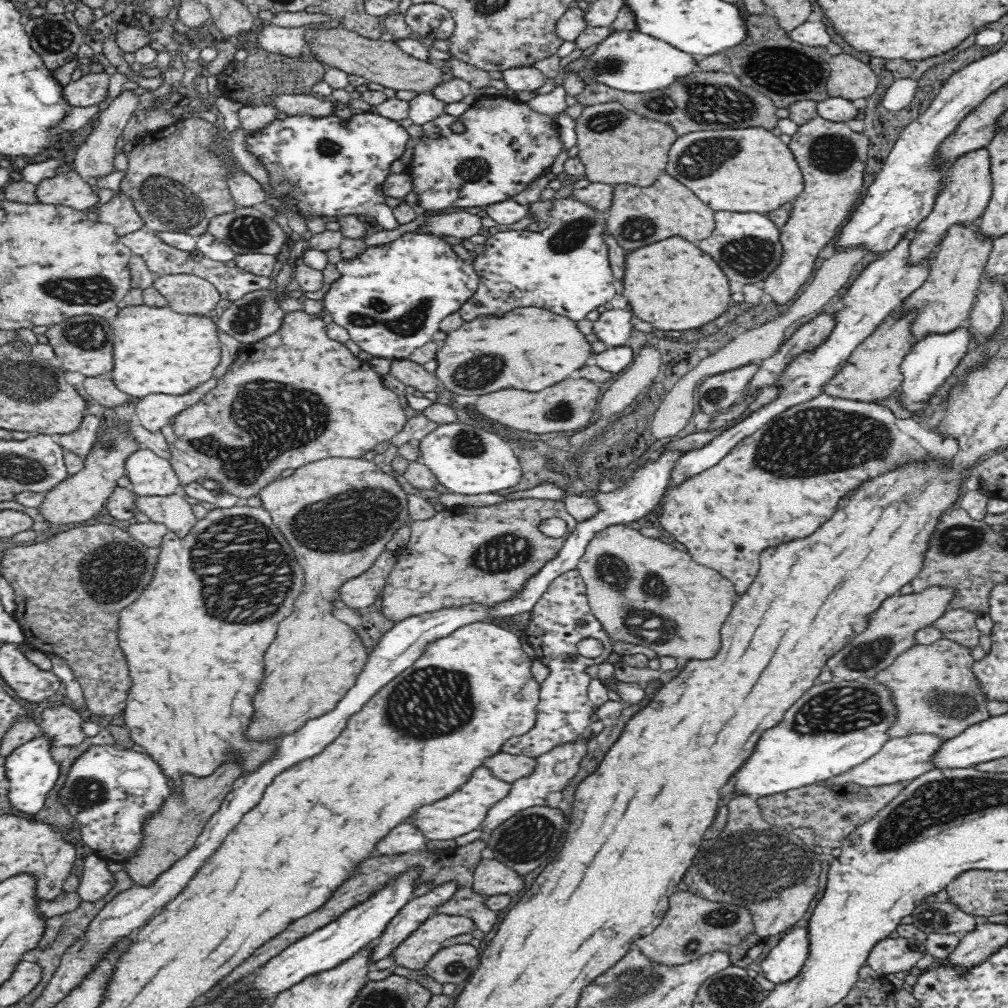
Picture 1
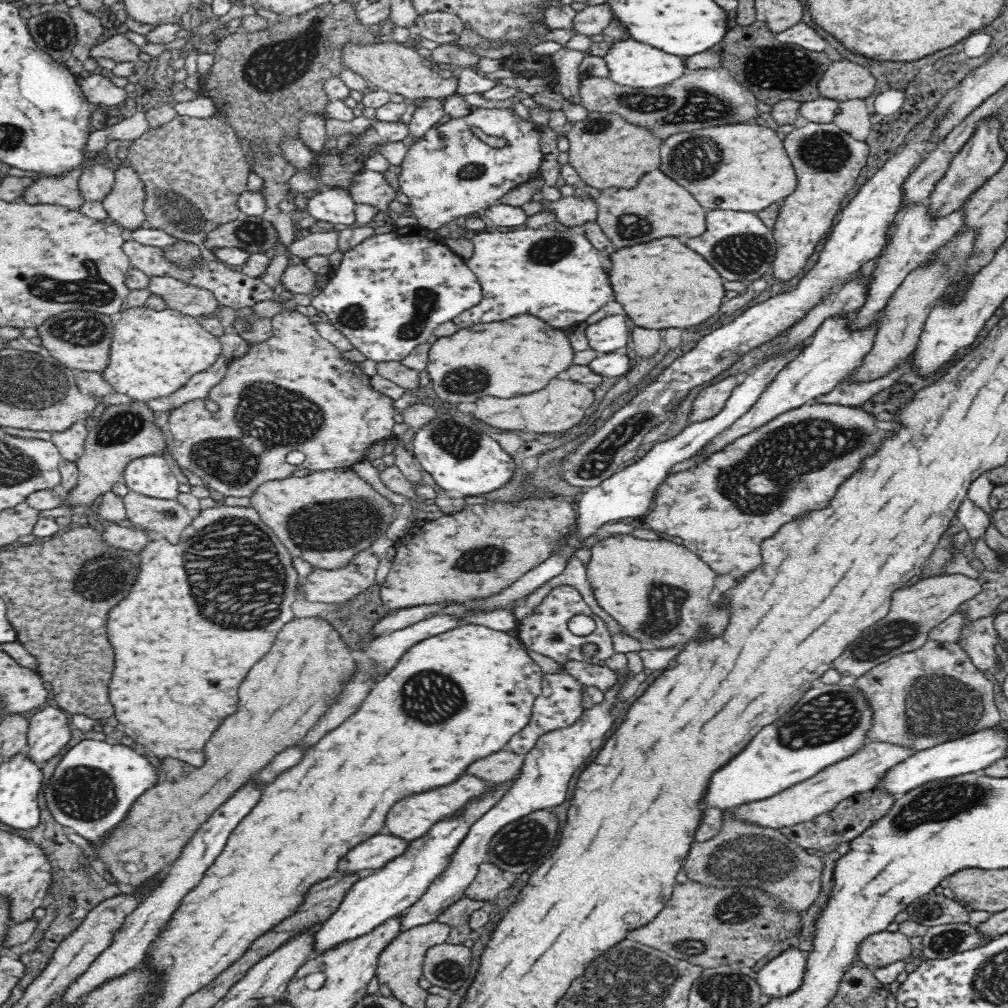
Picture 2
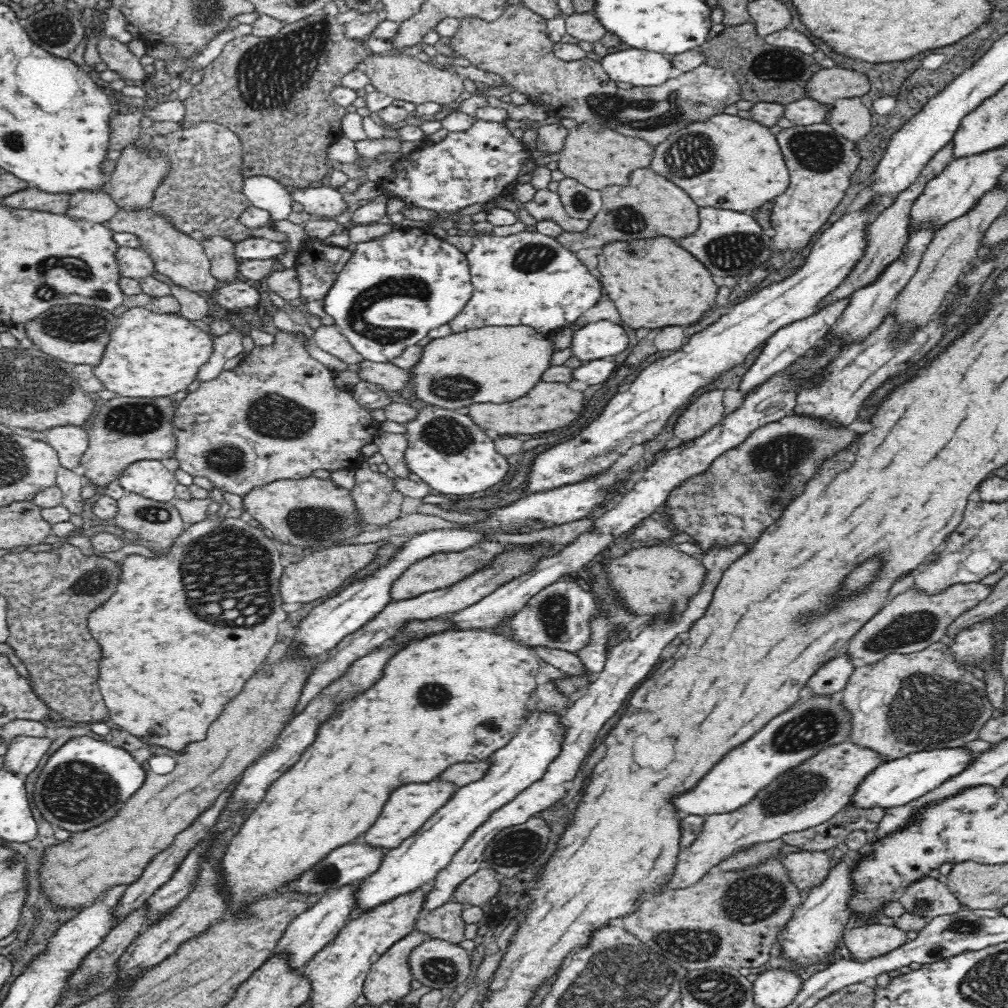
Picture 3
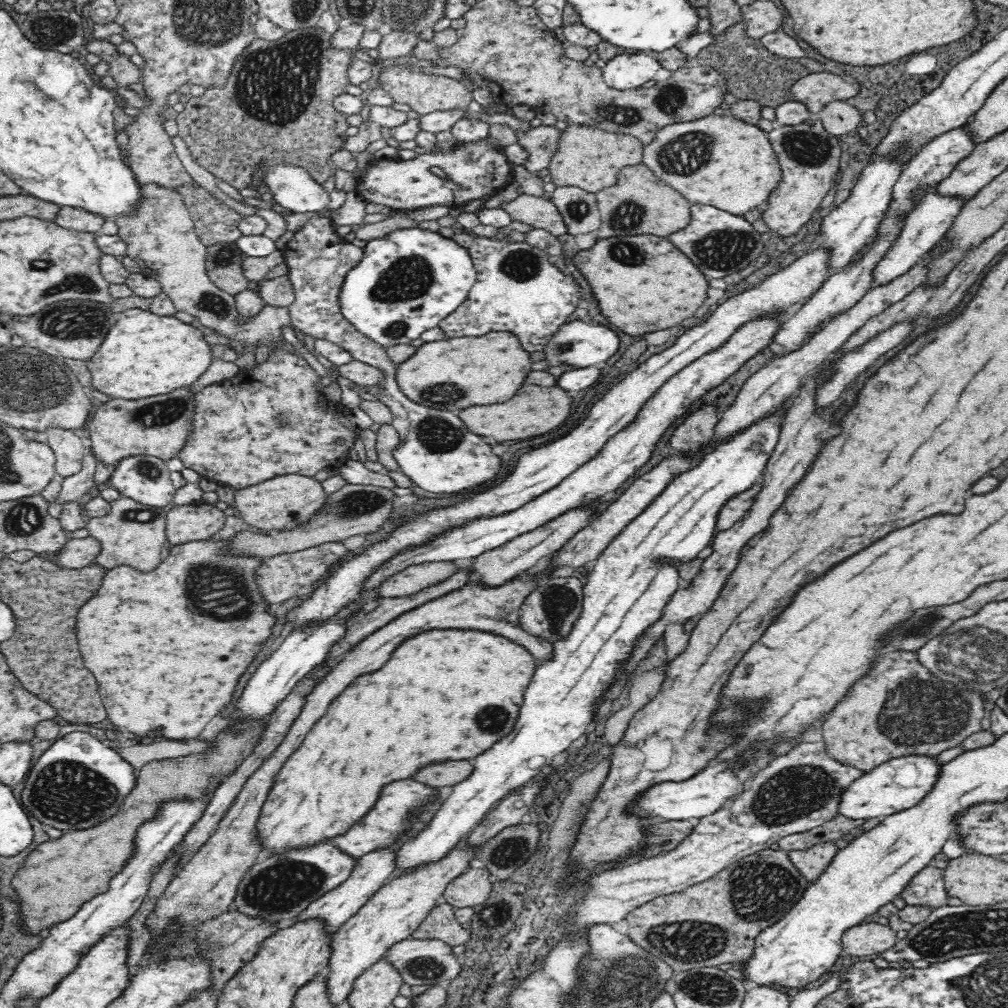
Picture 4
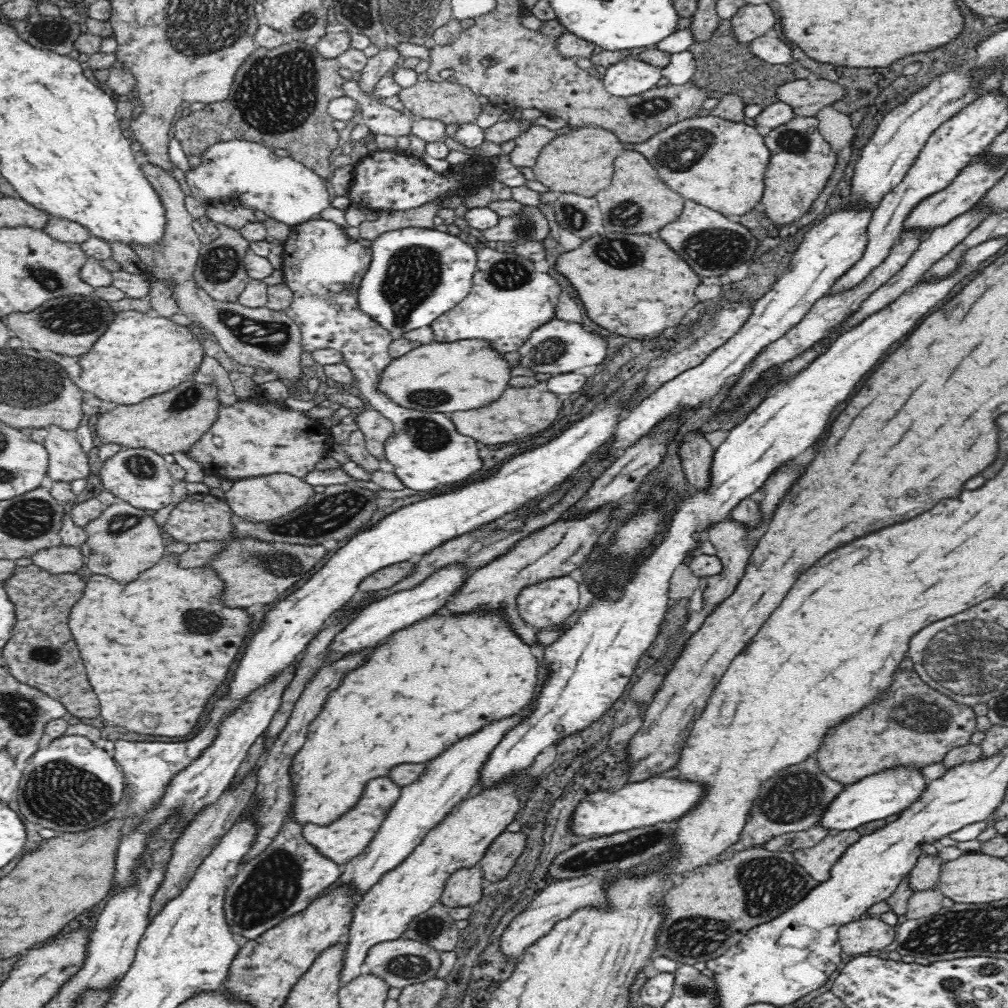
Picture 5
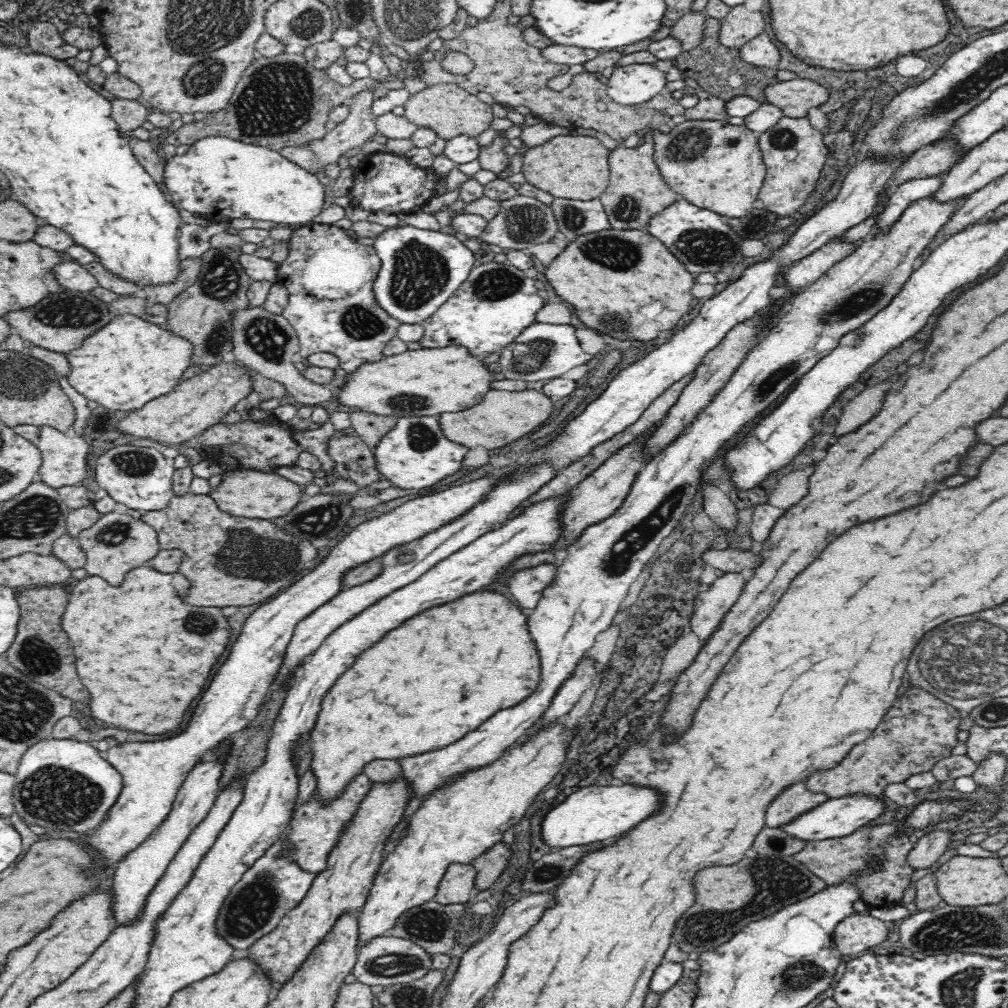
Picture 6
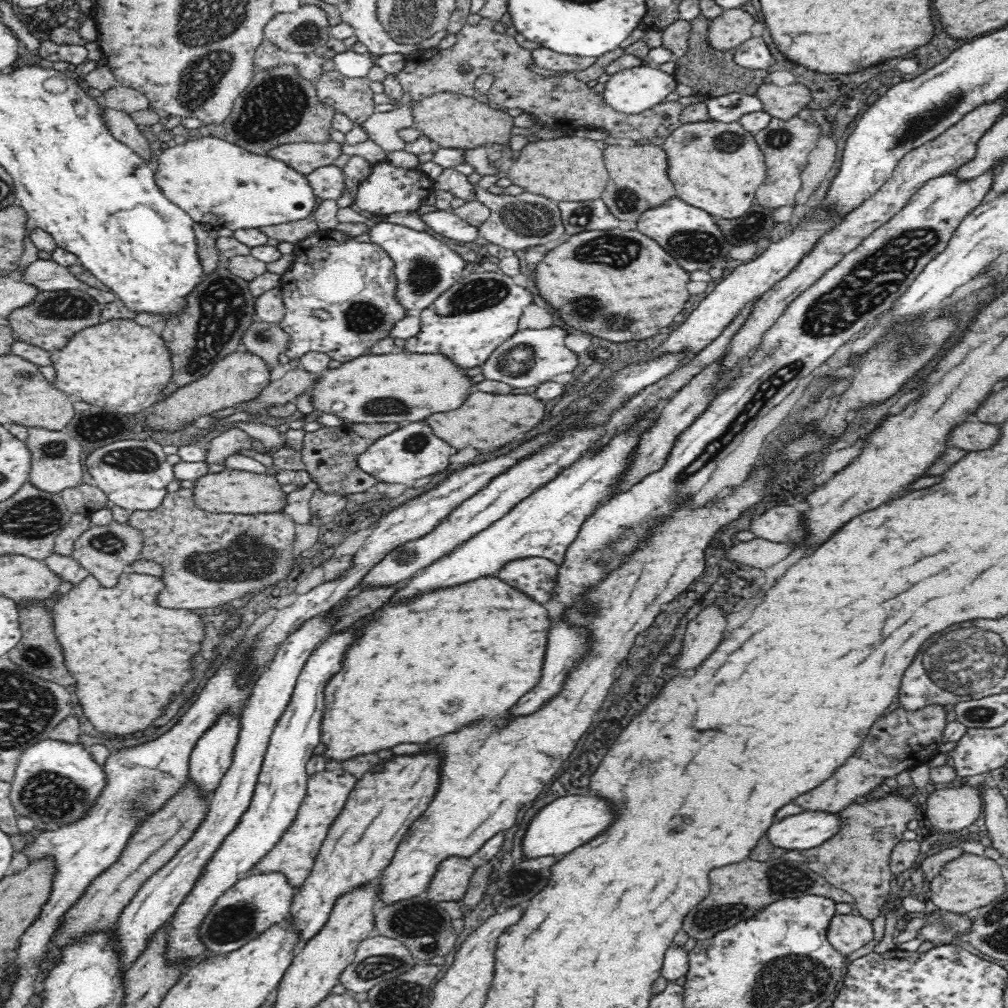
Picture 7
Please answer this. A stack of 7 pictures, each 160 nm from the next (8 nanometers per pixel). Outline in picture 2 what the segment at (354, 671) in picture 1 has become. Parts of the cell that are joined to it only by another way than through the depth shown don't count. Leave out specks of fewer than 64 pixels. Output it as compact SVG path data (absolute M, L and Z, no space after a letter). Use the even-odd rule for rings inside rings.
M352 468L314 471L310 475L291 477L282 480L271 480L262 483L250 497L251 508L254 508L260 519L274 534L284 542L291 555L298 556L311 564L313 568L334 570L344 564L362 550L370 549L370 544L378 536L386 535L386 530L392 523L393 505L374 492L374 488L360 479ZM314 617L288 622L280 630L272 648L248 671L248 676L238 692L240 696L238 710L232 716L228 716L226 722L222 722L218 732L214 732L214 736L208 740L204 748L206 756L204 766L194 768L174 758L152 760L152 764L158 768L160 774L156 784L134 800L124 820L116 828L112 828L100 842L90 842L94 856L85 854L84 857L90 861L100 860L105 871L118 883L123 882L135 887L151 878L152 874L167 870L215 808L226 802L242 784L246 784L266 764L270 764L276 755L302 741L304 734L328 710L328 702L340 692L340 682L354 672L354 662L350 648L328 622Z

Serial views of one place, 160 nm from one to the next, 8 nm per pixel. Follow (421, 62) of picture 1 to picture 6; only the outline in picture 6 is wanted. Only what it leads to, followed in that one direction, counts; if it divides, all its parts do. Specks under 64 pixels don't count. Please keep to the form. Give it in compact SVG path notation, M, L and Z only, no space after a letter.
M444 83L436 84L436 86L432 86L432 88L427 87L425 90L422 90L422 92L410 96L403 108L403 114L417 127L426 127L434 131L436 137L444 139L445 141L460 135L468 135L469 137L477 138L482 132L486 132L486 130L491 128L491 122L494 120L490 101L488 101L486 97L472 95L456 85Z

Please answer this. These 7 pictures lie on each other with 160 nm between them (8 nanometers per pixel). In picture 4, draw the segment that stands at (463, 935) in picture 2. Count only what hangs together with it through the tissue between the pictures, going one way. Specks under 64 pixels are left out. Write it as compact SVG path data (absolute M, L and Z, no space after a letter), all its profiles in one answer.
M444 902L436 905L424 920L418 924L418 928L412 932L413 939L418 940L442 940L452 948L468 942L469 932L463 929L454 916L455 907Z

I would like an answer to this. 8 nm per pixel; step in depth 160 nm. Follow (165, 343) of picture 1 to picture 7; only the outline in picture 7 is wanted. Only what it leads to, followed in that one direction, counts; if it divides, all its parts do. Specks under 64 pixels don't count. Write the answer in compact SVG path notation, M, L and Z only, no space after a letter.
M110 319L84 328L68 340L66 348L49 353L56 368L54 387L94 406L118 408L122 414L134 414L152 406L172 376L170 351L164 346L164 340L132 319Z

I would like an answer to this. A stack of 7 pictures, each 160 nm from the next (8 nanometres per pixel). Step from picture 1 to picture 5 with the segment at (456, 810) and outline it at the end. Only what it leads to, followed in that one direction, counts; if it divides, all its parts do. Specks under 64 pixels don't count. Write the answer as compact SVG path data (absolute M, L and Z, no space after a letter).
M390 778L370 780L370 784L366 784L366 788L364 788L362 800L358 800L354 810L342 814L338 820L334 820L334 824L318 826L318 824L306 822L303 825L305 839L310 845L314 845L320 855L343 867L345 863L354 858L354 856L358 856L368 846L374 834L378 832L382 820L386 818L388 810L398 800L398 796L400 796L400 788Z

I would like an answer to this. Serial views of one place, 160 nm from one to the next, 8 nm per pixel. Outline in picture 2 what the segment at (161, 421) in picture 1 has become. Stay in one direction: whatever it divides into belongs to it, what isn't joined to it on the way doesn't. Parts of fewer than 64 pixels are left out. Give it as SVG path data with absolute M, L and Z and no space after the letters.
M221 354L210 368L206 368L200 374L194 374L188 380L188 384L183 385L184 388L180 388L180 390L177 390L169 397L160 397L160 400L152 399L146 403L152 407L152 410L158 416L159 413L166 412L166 410L178 408L184 402L190 402L190 400L198 400L198 398L208 396L208 392L224 378L229 361L228 358Z

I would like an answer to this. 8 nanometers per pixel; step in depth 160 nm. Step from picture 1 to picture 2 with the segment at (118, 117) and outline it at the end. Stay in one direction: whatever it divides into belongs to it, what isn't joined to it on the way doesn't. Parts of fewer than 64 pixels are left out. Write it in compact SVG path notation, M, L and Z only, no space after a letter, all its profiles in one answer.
M92 158L78 179L82 199L88 202L103 202L114 184L114 170Z

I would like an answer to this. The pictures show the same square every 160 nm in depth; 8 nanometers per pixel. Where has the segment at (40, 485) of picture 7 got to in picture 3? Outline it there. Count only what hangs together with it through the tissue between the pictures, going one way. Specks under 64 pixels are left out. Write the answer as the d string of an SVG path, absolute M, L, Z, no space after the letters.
M54 427L46 429L44 434L44 440L57 452L60 466L78 471L89 444L84 427Z

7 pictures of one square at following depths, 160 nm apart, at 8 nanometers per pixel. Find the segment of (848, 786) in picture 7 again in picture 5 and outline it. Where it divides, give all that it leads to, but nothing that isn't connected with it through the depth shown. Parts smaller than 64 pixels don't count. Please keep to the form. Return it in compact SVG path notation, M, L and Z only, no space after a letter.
M898 669L893 678L880 704L868 706L832 728L816 752L820 771L845 787L900 766L921 771L940 763L949 750L968 743L975 730L977 716L972 707L958 704L930 688L914 670Z

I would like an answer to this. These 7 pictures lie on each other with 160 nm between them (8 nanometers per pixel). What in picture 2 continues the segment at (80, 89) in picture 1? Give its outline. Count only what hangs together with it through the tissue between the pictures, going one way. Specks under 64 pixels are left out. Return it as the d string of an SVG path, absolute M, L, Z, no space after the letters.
M92 73L88 78L80 77L80 89L94 107L96 104L116 107L126 100L128 93L126 90L114 86L110 75L106 73Z

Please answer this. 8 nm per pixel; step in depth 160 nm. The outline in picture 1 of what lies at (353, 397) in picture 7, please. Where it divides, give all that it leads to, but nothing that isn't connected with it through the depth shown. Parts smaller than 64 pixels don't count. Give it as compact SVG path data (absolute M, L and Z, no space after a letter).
M529 306L509 310L499 317L482 315L470 322L463 322L460 328L449 332L435 356L435 375L446 390L462 396L480 396L504 388L538 392L568 378L574 370L591 363L593 357L592 345L586 341L586 335L578 330L574 321L556 316L545 308Z

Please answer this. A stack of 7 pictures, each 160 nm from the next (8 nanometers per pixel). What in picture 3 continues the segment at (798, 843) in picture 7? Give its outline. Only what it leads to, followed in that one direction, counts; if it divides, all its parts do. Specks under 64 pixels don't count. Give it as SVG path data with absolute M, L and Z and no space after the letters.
M956 747L915 752L896 760L886 761L870 772L870 775L864 776L864 780L850 796L849 804L862 809L880 807L888 810L912 803L914 799L933 791L952 776L960 775L960 772L969 766L968 762L972 762L974 756L963 747Z

